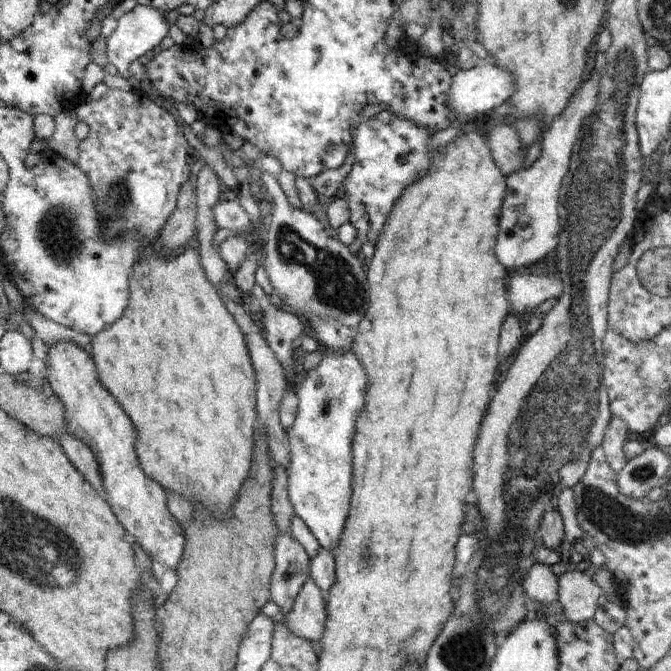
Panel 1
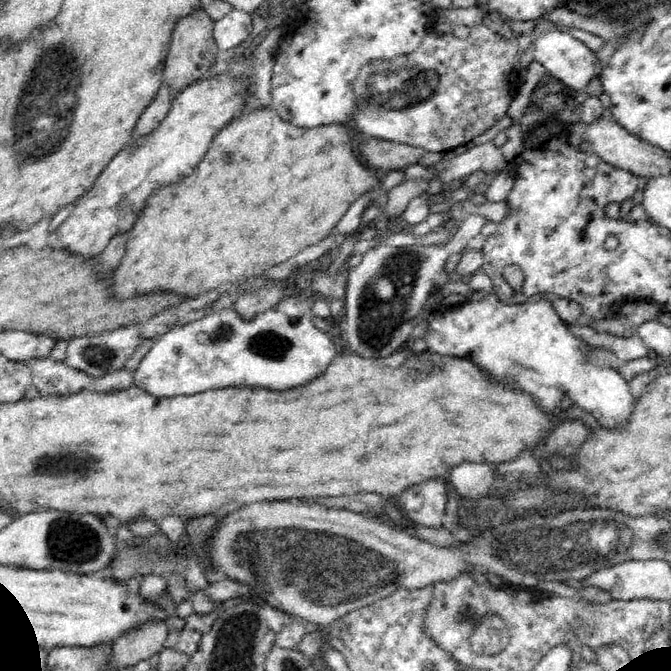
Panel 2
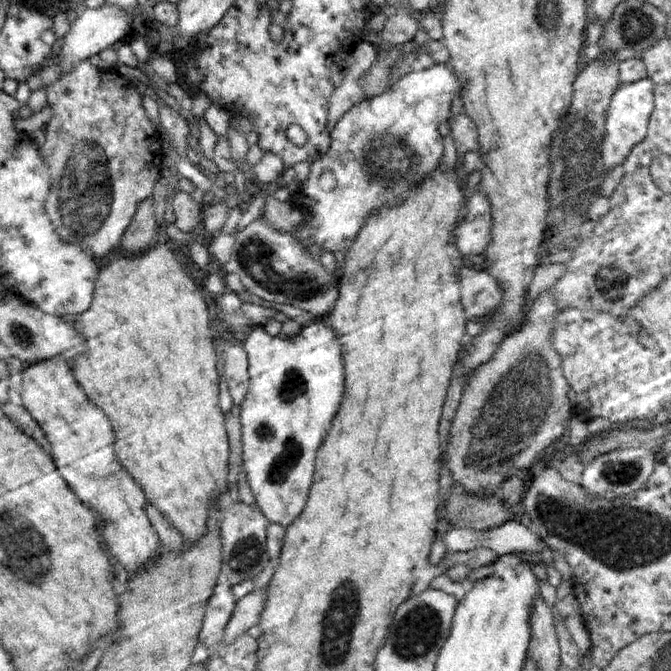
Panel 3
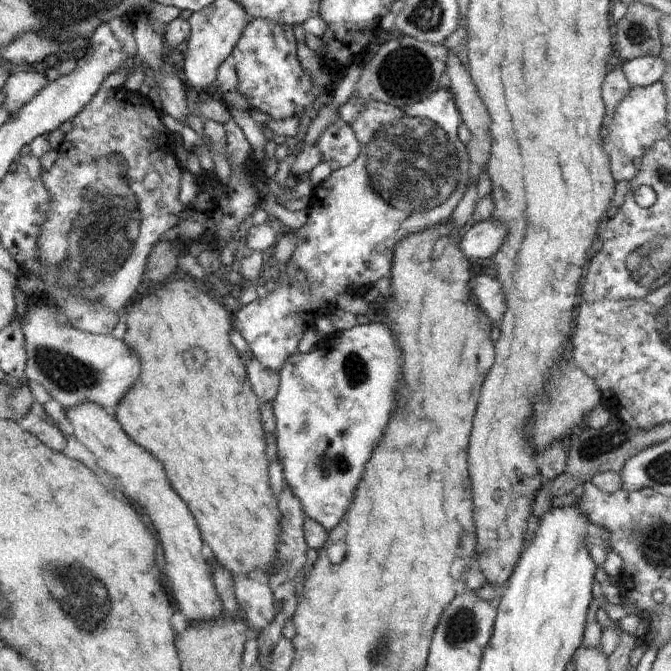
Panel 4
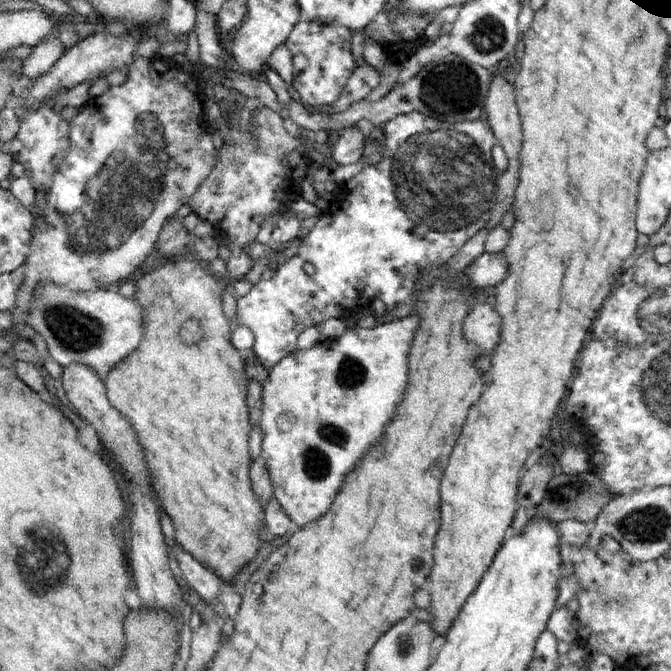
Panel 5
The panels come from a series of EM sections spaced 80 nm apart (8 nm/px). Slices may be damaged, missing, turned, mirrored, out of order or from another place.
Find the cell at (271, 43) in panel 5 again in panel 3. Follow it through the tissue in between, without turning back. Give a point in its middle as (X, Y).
(205, 7)

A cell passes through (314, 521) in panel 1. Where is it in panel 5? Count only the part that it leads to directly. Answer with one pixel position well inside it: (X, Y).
(321, 410)

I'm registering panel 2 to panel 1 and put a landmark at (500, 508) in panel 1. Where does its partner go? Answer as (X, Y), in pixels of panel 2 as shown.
(214, 541)

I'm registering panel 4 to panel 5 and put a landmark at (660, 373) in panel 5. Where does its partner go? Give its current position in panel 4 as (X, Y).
(661, 313)

